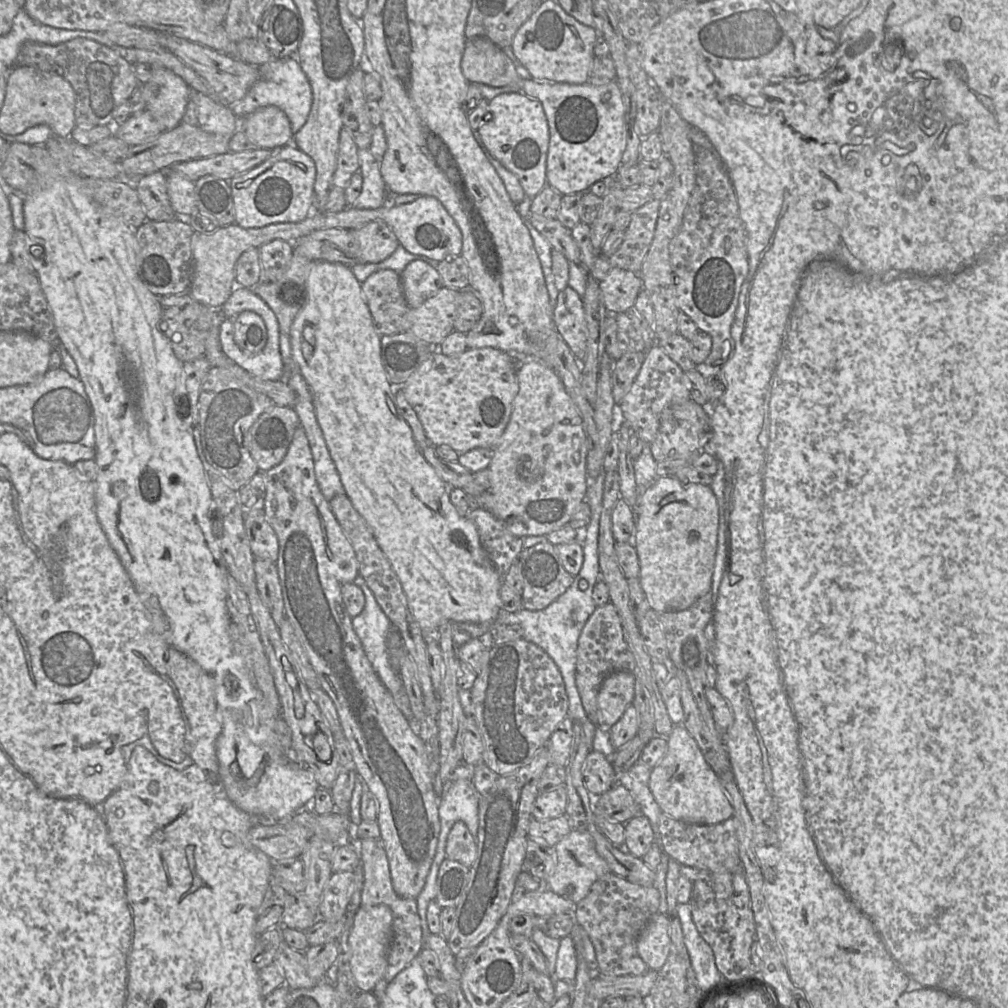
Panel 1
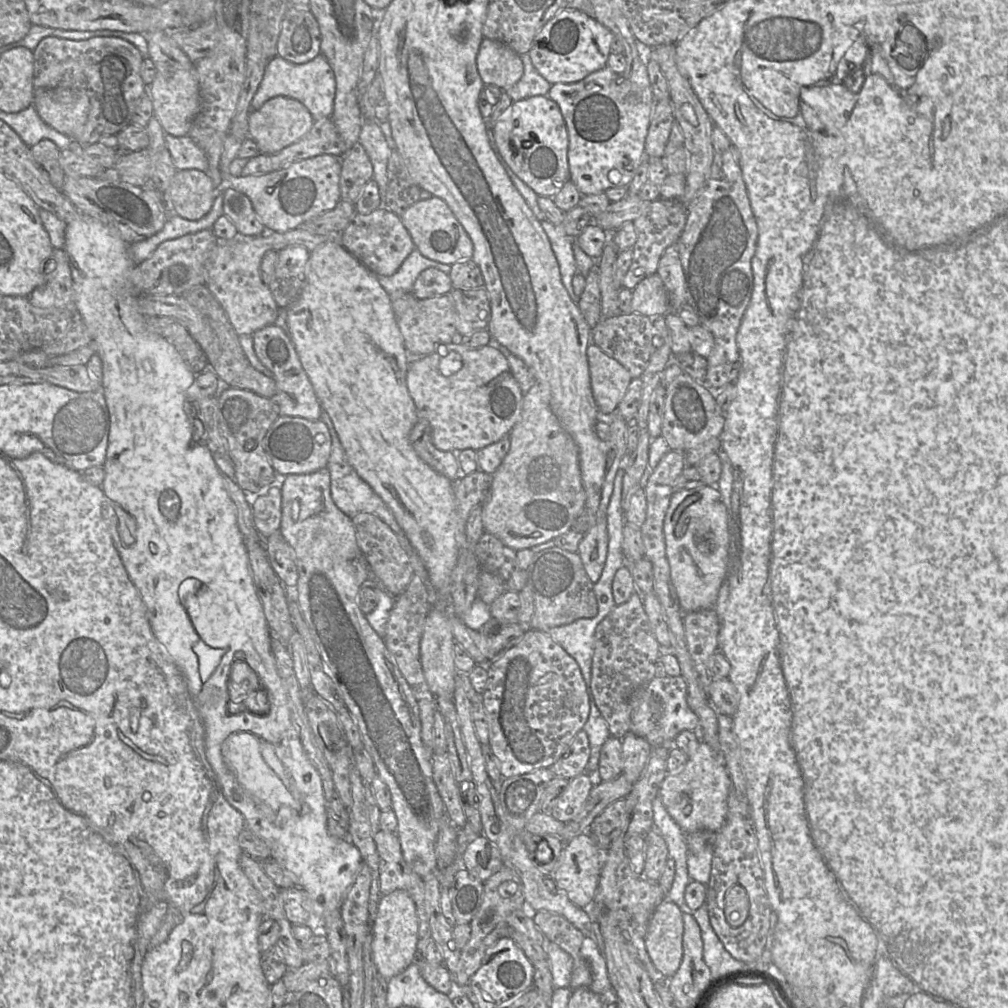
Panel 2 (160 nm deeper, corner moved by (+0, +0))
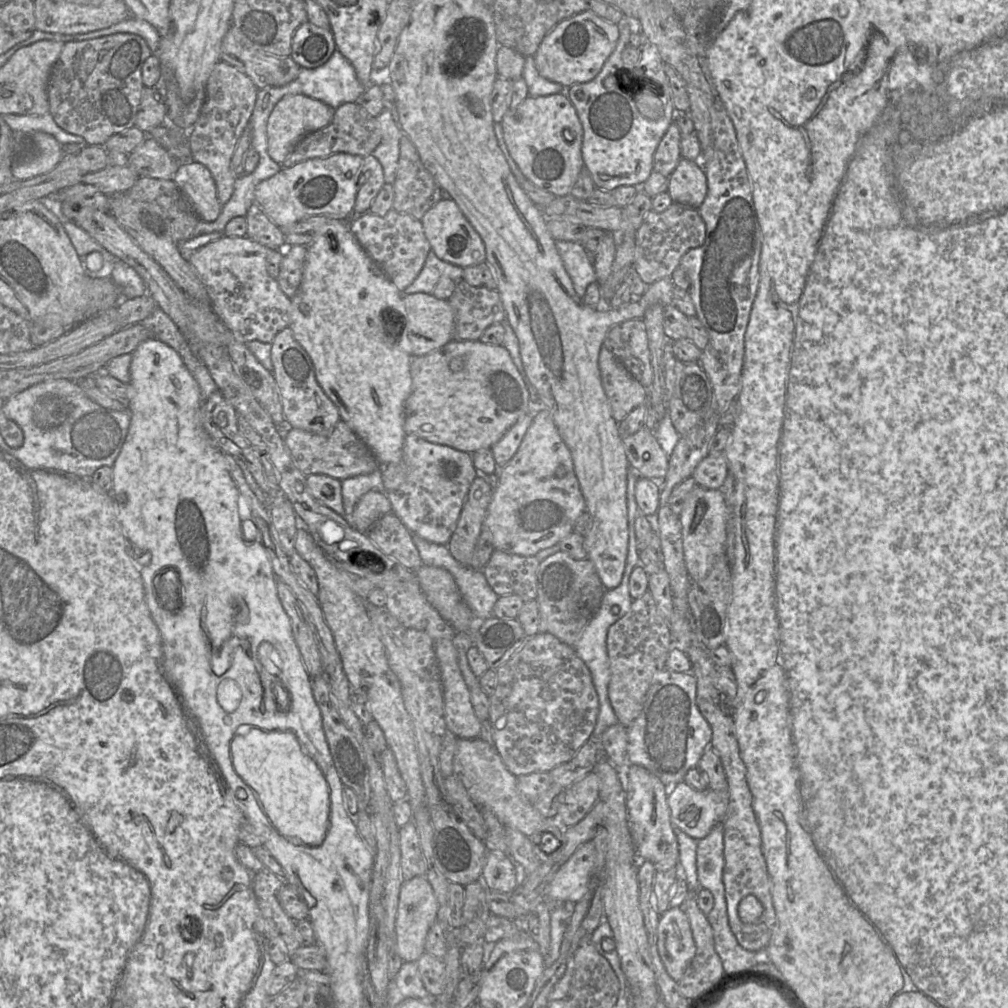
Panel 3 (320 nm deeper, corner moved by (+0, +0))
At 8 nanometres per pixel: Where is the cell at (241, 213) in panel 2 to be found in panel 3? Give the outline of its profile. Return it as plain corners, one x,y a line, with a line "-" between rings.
257,203
250,206
245,218
247,220
246,237
271,250
280,251
285,248
285,237
280,227
264,214

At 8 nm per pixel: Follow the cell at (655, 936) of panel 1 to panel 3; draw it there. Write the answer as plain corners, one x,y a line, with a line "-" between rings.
670,907
660,915
657,947
667,973
679,982
696,953
690,922
682,908

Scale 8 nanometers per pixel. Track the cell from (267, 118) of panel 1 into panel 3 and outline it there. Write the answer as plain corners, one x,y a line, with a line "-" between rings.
305,95
284,96
272,110
267,122
267,151
269,156
281,164
295,146
308,134
327,126
333,118
334,108

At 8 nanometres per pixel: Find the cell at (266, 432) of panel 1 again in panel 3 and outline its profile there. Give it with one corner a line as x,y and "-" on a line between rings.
339,421
328,435
313,434
287,426
283,438
295,466
306,476
327,475
342,481
381,469
367,445
343,421

